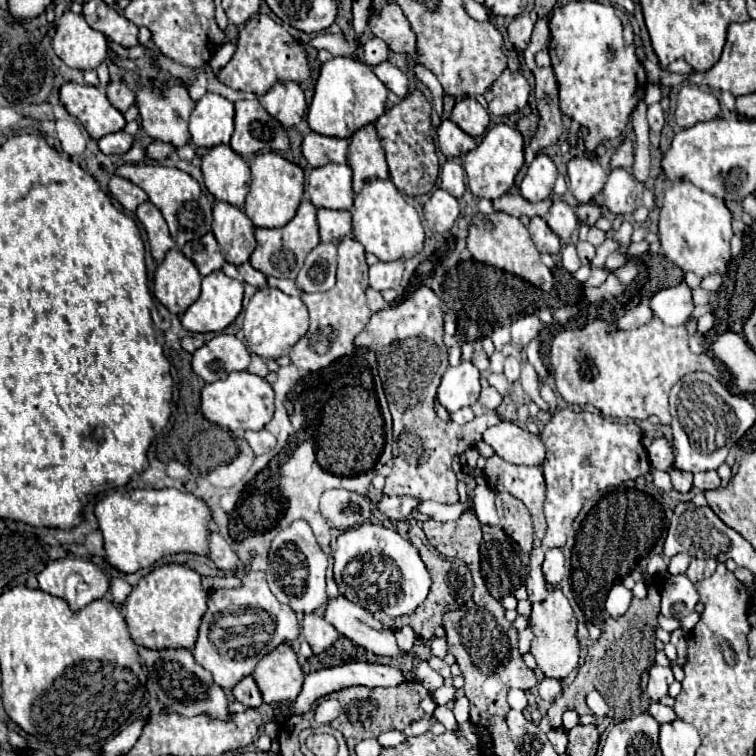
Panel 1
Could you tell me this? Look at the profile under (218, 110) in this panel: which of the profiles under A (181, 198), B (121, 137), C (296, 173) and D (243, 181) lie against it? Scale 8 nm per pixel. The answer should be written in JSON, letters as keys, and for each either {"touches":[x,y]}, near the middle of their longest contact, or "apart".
{"A":"apart","B":"apart","C":"apart","D":{"touches":[217,145]}}

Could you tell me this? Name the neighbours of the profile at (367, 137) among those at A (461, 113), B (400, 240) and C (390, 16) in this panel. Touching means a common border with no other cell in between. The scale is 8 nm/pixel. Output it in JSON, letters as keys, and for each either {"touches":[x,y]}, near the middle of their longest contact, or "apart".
{"A":"apart","B":{"touches":[370,180]},"C":"apart"}

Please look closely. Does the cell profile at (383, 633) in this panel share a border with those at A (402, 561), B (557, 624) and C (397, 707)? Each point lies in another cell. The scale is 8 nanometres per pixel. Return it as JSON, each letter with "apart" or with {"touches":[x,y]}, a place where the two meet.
{"A":{"touches":[356,603]},"B":"apart","C":"apart"}

